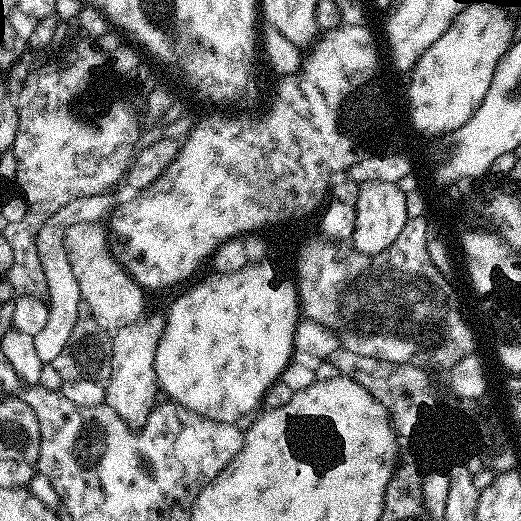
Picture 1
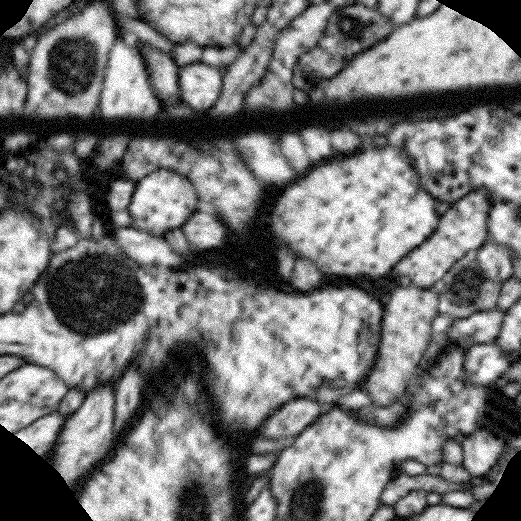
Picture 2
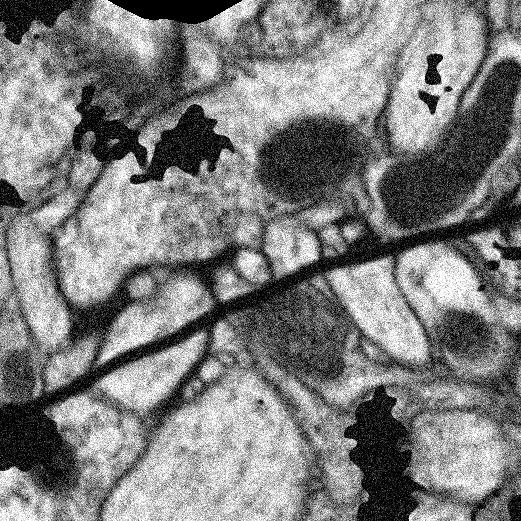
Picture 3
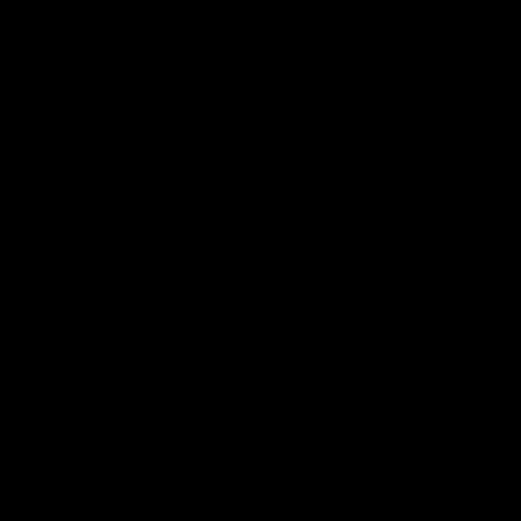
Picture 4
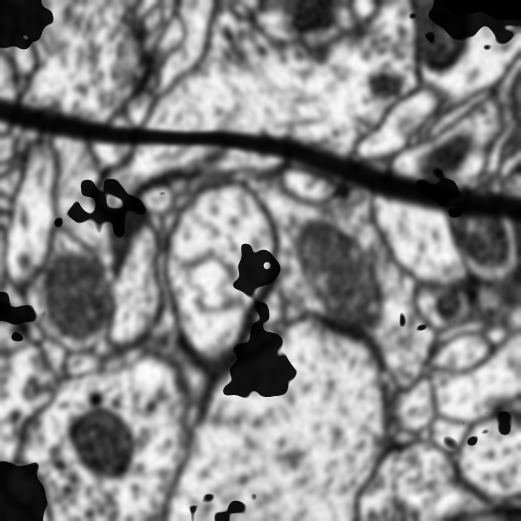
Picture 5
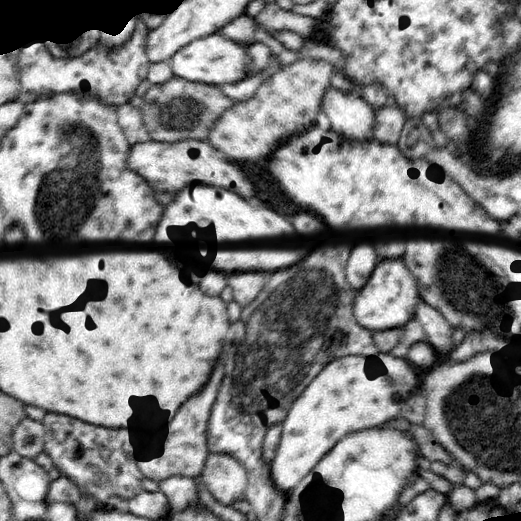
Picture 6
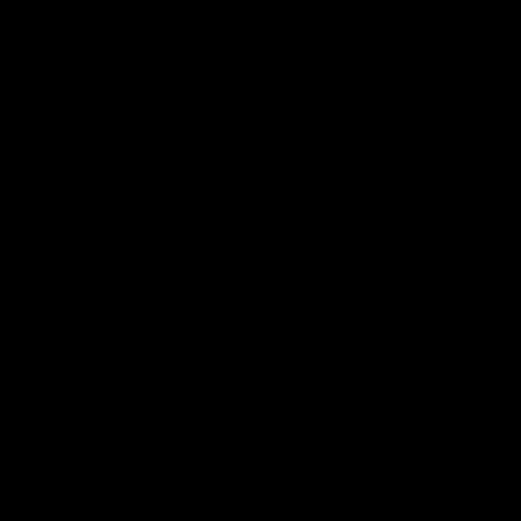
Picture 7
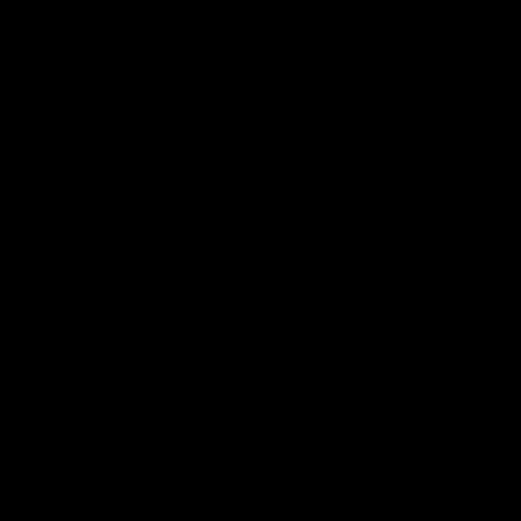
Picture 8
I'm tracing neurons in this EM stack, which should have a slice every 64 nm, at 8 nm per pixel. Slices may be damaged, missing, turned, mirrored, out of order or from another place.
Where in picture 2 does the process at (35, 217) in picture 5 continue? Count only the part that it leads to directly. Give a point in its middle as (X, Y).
(483, 364)

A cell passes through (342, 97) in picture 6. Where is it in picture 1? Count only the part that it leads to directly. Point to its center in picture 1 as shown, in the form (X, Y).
(48, 343)

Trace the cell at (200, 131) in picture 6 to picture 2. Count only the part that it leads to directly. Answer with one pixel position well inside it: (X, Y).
(467, 287)

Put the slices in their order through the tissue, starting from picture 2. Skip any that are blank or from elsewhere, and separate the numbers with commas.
2, 1, 3, 6, 5

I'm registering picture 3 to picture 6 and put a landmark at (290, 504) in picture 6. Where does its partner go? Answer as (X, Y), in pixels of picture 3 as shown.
(444, 352)

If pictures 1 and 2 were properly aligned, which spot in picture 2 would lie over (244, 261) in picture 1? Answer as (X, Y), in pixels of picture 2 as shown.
(300, 271)

